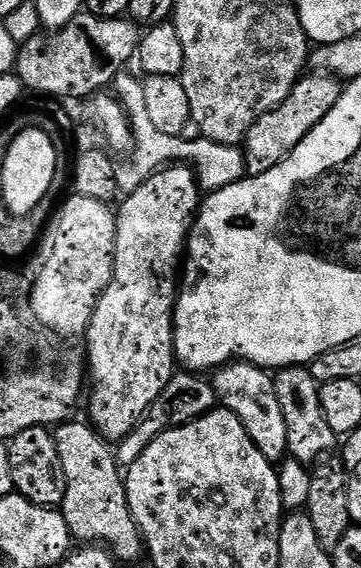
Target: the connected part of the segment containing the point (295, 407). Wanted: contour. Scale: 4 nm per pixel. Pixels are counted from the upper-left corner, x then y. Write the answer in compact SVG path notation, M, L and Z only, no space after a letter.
M291 366L277 369L274 385L280 410L284 413L284 422L288 426L289 459L305 466L313 466L319 460L329 457L333 453L330 451L339 447L340 437L324 418L324 410L320 407L320 386L316 378L312 378L309 367Z

